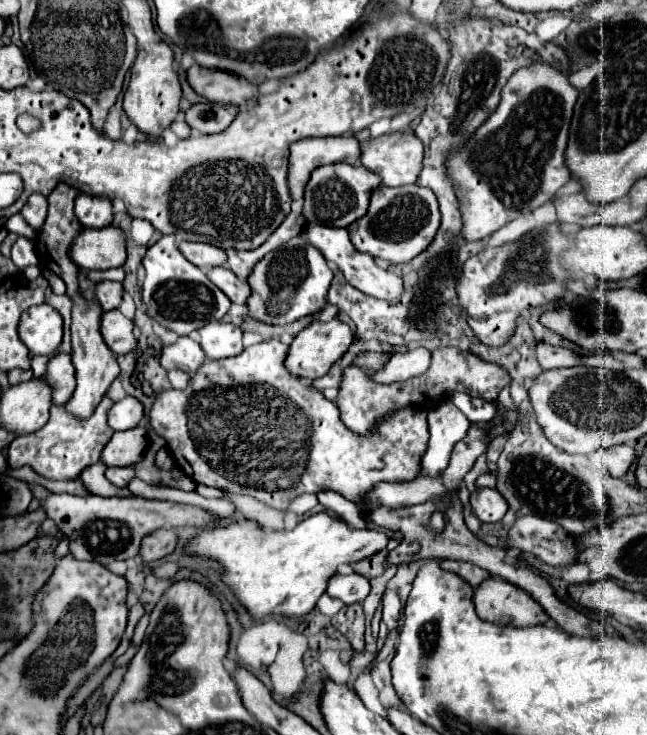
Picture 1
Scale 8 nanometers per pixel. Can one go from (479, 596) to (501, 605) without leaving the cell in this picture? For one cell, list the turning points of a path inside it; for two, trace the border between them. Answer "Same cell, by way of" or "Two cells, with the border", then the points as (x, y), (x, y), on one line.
Same cell, by way of (498, 600)

